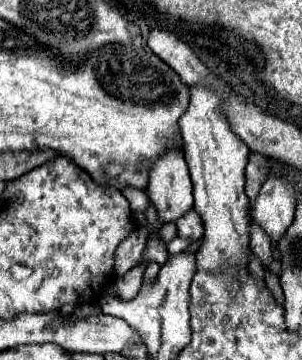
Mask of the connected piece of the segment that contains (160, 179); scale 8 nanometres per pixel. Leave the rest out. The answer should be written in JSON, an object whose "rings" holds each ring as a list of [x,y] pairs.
{"rings":[[[171,147],[153,163],[147,195],[157,209],[159,223],[177,221],[193,209],[193,185],[183,151]]]}

